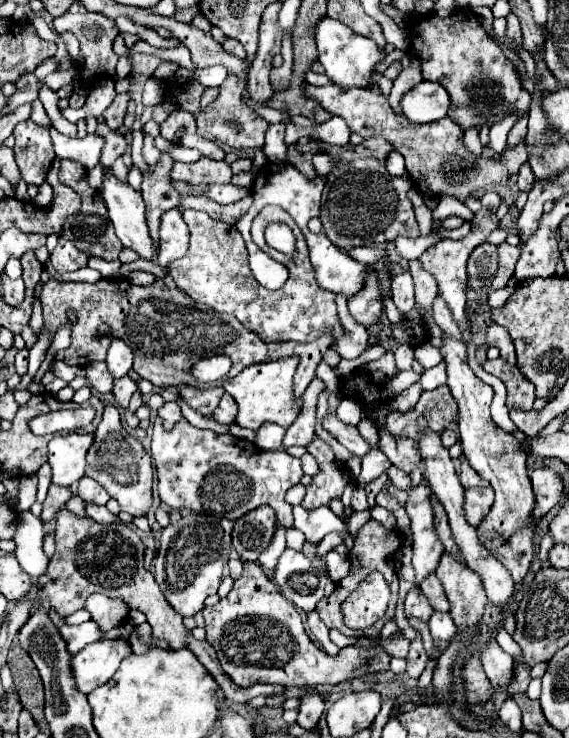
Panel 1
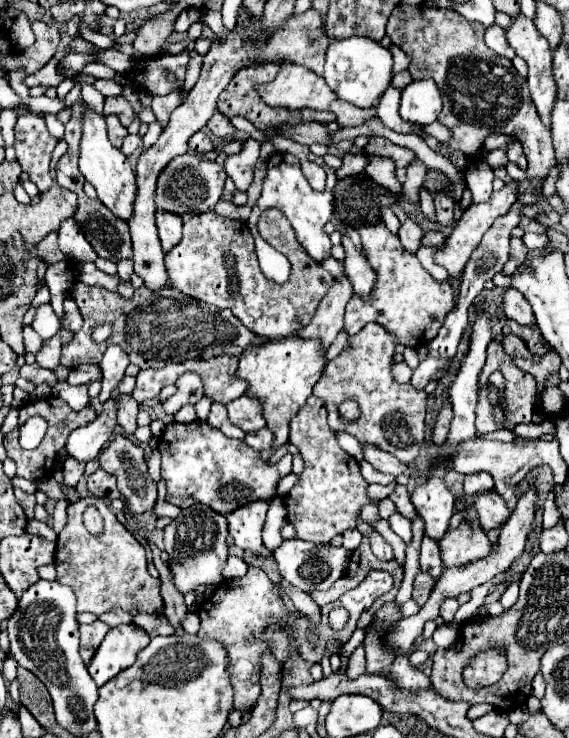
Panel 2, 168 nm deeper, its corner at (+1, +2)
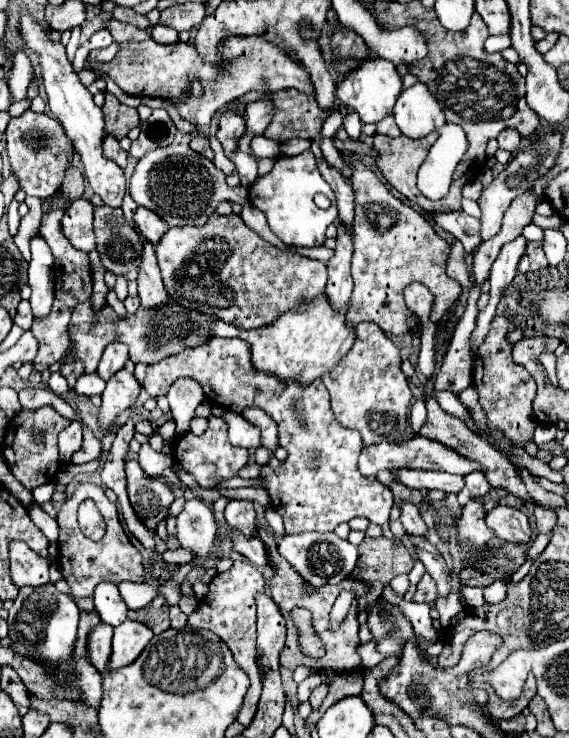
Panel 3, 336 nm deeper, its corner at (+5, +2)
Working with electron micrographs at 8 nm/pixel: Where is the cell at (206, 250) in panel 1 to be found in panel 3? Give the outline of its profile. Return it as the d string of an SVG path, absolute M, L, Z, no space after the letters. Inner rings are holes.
M212 214L204 226L170 228L156 246L156 258L172 300L204 314L216 314L244 330L268 326L288 310L302 310L324 292L328 282L322 262L278 250L252 232L236 214ZM178 270L182 274L176 278Z

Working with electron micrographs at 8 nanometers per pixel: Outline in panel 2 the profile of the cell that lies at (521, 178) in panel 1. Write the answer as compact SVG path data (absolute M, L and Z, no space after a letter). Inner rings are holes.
M514 140L514 142L508 146L506 154L508 154L508 160L510 160L510 162L516 162L522 170L526 170L526 156L524 156L522 146L520 146L518 140Z

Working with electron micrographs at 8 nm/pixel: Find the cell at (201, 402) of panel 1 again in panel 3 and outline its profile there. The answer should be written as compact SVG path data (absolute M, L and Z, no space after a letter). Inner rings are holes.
M214 338L204 342L200 348L184 350L172 358L164 358L158 364L148 366L146 378L142 382L142 388L150 396L162 396L168 392L170 384L178 376L192 376L196 378L206 394L206 400L218 406L224 406L226 410L236 410L240 412L246 406L258 406L264 412L268 412L274 422L278 424L278 442L282 448L288 450L288 458L282 468L270 470L270 474L260 474L264 478L264 486L270 494L272 508L282 516L286 534L302 534L302 532L332 532L338 524L350 522L356 516L368 518L372 524L386 524L390 518L390 508L392 508L392 492L390 488L382 486L374 476L362 476L358 472L358 456L362 450L362 440L356 430L342 428L336 424L332 410L330 410L330 398L328 390L324 388L322 380L314 380L310 388L300 388L298 384L280 384L280 380L274 380L272 376L264 376L262 372L256 372L252 368L250 356L248 356L248 344L244 340L236 338Z

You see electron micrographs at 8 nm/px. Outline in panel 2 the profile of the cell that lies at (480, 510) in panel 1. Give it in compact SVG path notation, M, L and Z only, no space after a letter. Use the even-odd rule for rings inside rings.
M494 490L480 494L478 500L474 502L474 508L478 510L478 522L486 532L506 524L506 520L512 514L512 510L504 504L504 500Z

